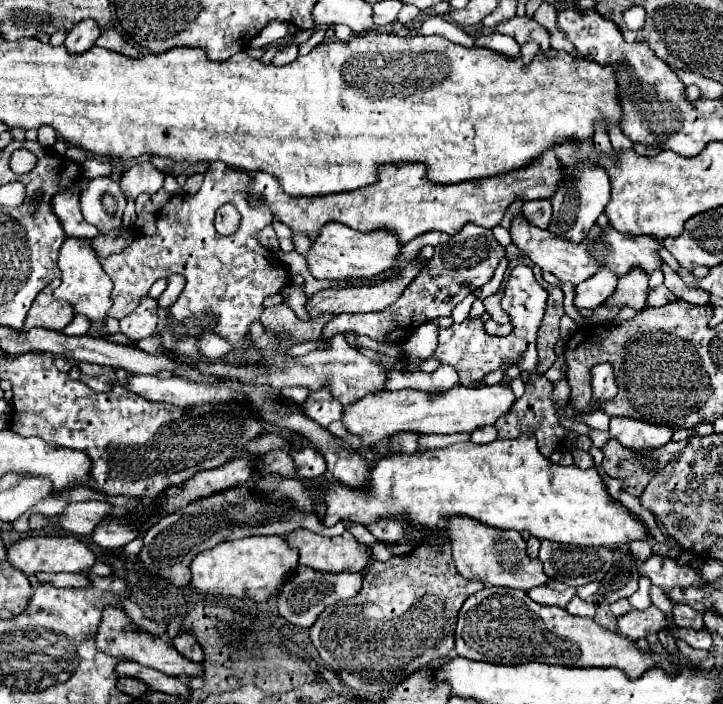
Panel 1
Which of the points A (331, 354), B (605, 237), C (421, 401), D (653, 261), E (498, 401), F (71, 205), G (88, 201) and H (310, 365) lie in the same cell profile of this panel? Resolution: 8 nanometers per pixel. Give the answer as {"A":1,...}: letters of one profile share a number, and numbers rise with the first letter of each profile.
{"A":1,"B":2,"C":3,"D":2,"E":3,"F":4,"G":5,"H":1}

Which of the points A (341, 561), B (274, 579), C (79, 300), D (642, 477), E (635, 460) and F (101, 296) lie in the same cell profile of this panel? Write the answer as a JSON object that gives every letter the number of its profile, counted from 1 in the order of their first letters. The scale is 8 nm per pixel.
{"A":1,"B":2,"C":3,"D":4,"E":4,"F":3}

